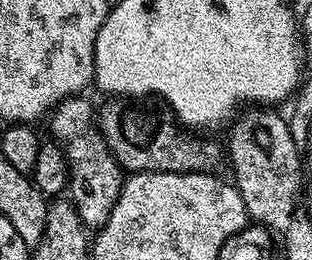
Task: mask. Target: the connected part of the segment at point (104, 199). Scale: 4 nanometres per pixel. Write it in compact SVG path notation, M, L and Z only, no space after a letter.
M86 96L66 97L62 103L56 105L49 114L51 121L51 133L56 142L61 143L63 157L67 160L67 172L69 174L69 200L81 219L83 228L88 231L98 231L105 223L109 223L109 215L113 215L113 207L117 207L117 195L121 195L121 187L125 180L123 166L115 161L115 156L109 151L109 147L103 139L97 124L96 106L91 106L86 101Z

